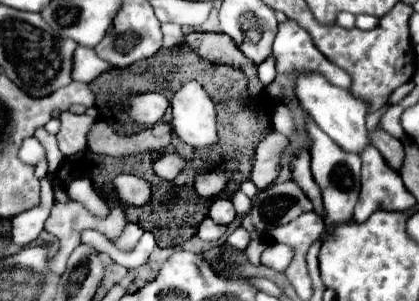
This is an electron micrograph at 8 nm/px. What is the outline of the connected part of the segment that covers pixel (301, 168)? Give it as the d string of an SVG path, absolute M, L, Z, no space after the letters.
M302 149L302 151L298 151L298 153L294 155L294 179L292 179L292 181L296 181L296 183L304 189L304 193L306 193L306 195L312 199L312 203L314 203L314 211L324 217L322 199L320 199L320 189L318 189L312 173L310 173L310 153L308 153L306 149Z

